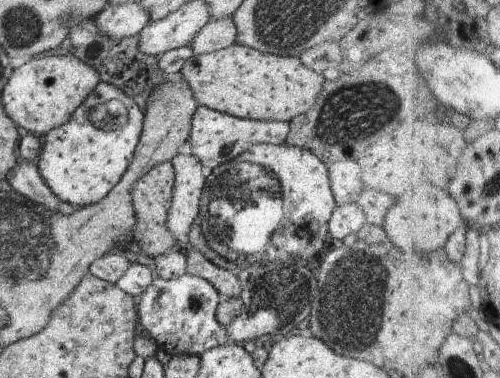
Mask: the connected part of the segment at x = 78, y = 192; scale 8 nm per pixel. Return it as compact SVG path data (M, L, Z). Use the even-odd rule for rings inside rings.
M98 83L70 120L42 140L37 167L60 199L83 207L101 201L123 177L140 140L144 112L117 87Z

